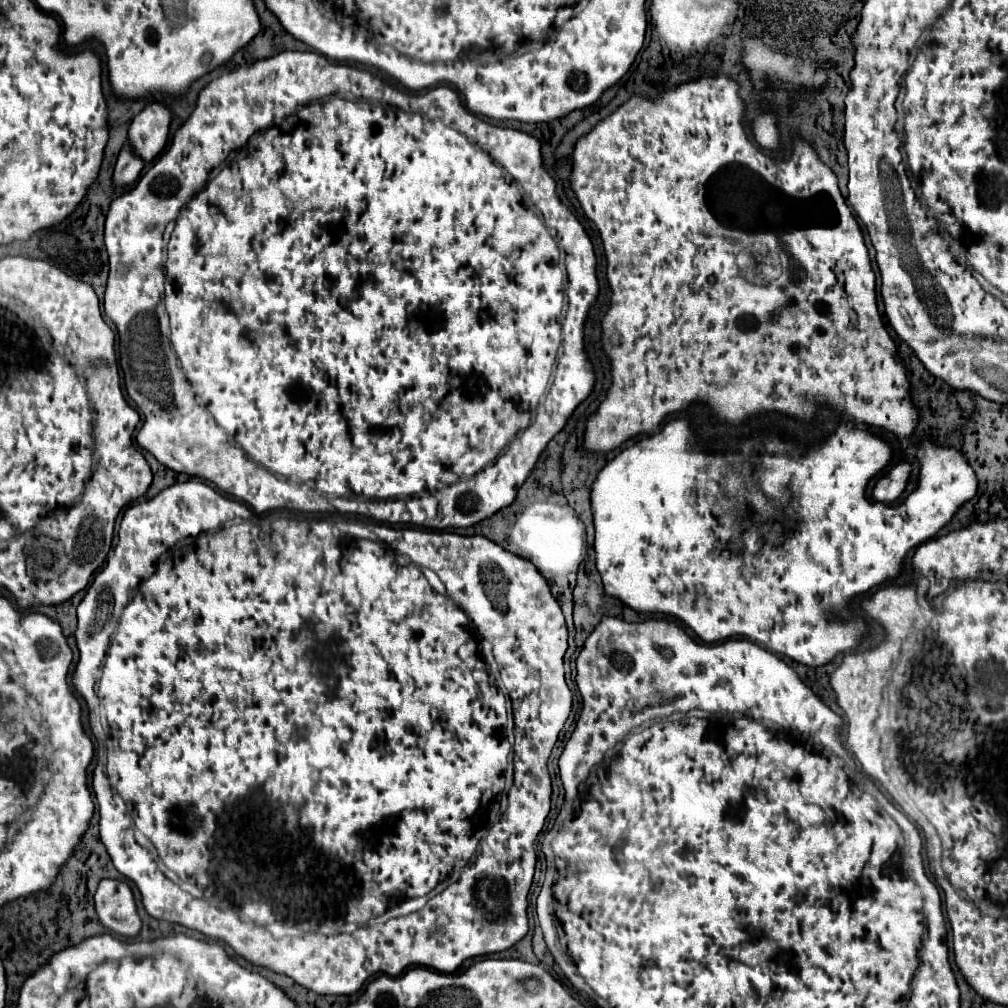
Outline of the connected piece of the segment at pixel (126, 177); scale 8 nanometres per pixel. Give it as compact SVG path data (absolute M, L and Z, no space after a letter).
M126 144L118 156L118 162L116 162L116 168L114 168L114 176L112 176L112 182L114 186L128 186L132 184L140 170L144 168L144 162L132 152L130 144Z

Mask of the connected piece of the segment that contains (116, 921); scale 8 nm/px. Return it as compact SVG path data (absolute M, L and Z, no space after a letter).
M102 880L94 896L96 916L104 928L124 936L134 938L140 932L140 916L136 910L134 894L126 882Z

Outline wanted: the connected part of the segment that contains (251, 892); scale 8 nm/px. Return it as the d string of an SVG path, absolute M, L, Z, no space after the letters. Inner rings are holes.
M194 480L174 484L162 490L152 500L138 502L126 508L118 532L118 544L105 563L104 570L94 578L86 596L78 604L78 626L74 636L76 636L76 646L80 650L78 664L84 666L76 666L78 670L72 676L72 684L88 706L91 733L97 740L98 762L93 771L93 780L99 812L98 828L100 828L100 840L106 846L106 852L110 854L114 868L138 886L142 894L142 904L152 918L182 924L204 936L222 940L238 956L252 962L254 966L262 966L272 972L286 974L294 982L316 994L334 994L334 996L354 994L370 976L378 972L388 976L398 976L410 966L426 966L452 974L470 958L496 954L512 948L518 940L522 940L528 934L526 908L528 908L528 892L536 868L536 838L544 828L552 804L550 800L552 780L546 762L558 740L558 732L562 730L572 710L572 692L564 680L564 660L562 660L568 648L568 628L560 604L552 596L548 582L540 576L534 564L530 564L530 560L524 560L522 556L504 550L502 546L494 544L492 540L480 534L460 536L446 530L416 530L416 528L396 530L384 524L372 524L372 532L378 536L380 540L378 542L378 540L350 538L326 520L300 522L290 518L278 518L272 522L250 522L252 516L254 514L246 504L226 498L216 490L212 490L210 486ZM234 516L242 516L246 522L234 526L220 526ZM423 568L444 572L444 578L439 577L439 579L441 582L444 580L446 589L444 595L447 596L438 594L428 584L426 576L422 573ZM481 639L492 645L503 686L512 703L514 738L516 738L513 745L508 744L504 732L507 723L505 695L497 685L496 678L492 676L488 662L482 658ZM511 750L514 750L513 784L508 792L508 808L502 813L499 798L505 788L504 770L508 764L508 752ZM478 844L480 844L480 851L476 854L474 862L464 870L460 880L431 898L420 912L410 914L406 918L392 918L380 926L376 924L376 926L357 927L346 922L348 908L362 898L366 904L372 906L372 910L376 912L374 916L378 916L380 912L384 912L382 908L388 906L382 904L378 896L410 896L410 898L426 896L454 868L464 868L474 856ZM334 892L362 892L362 896L334 896ZM414 916L422 918L422 930L414 930ZM438 917L442 917L442 928L438 929L436 926L436 930L429 930L439 922ZM326 924L327 936L314 931L322 932L321 928Z

